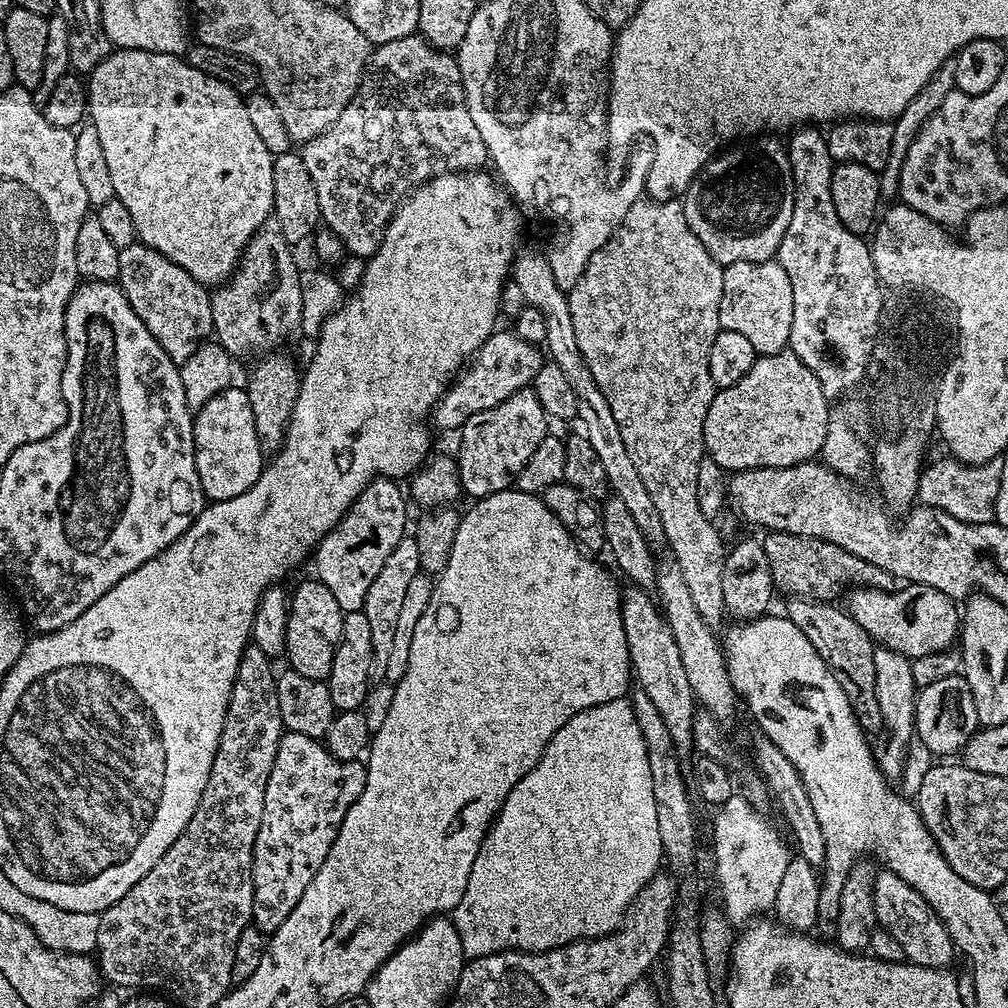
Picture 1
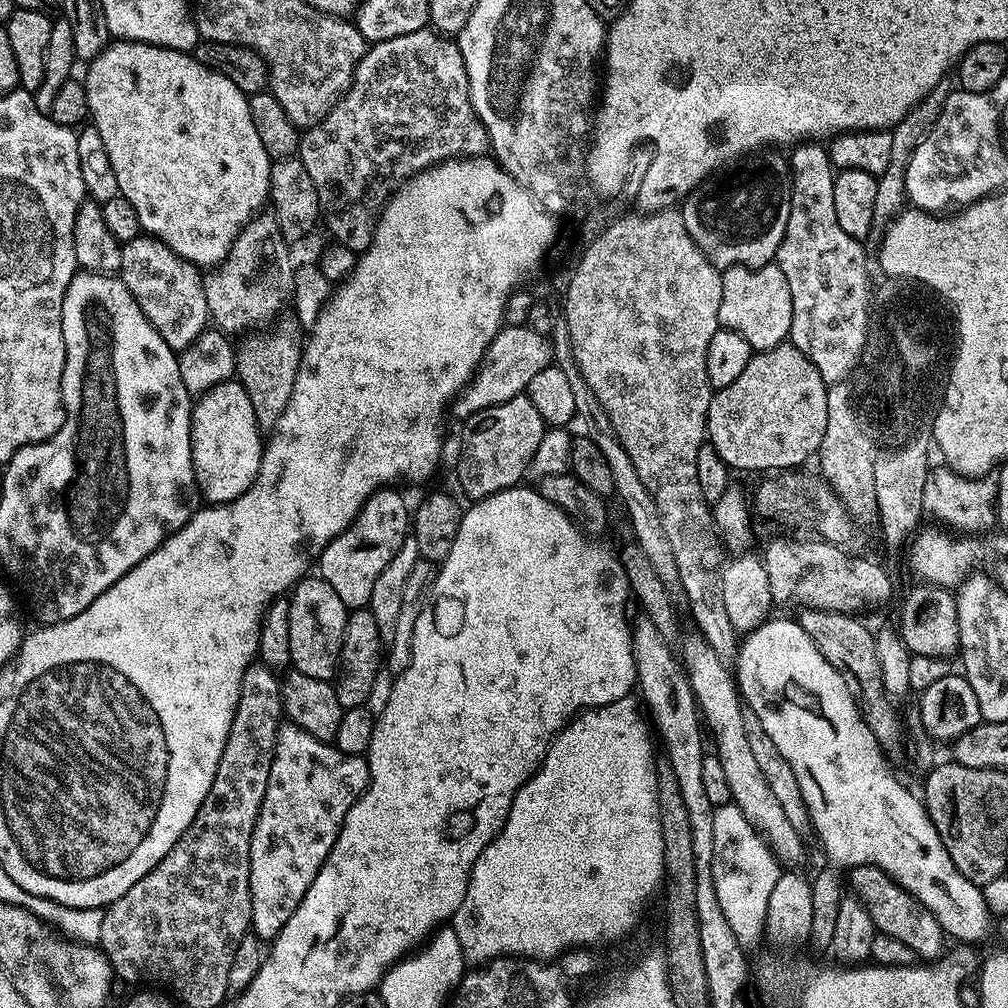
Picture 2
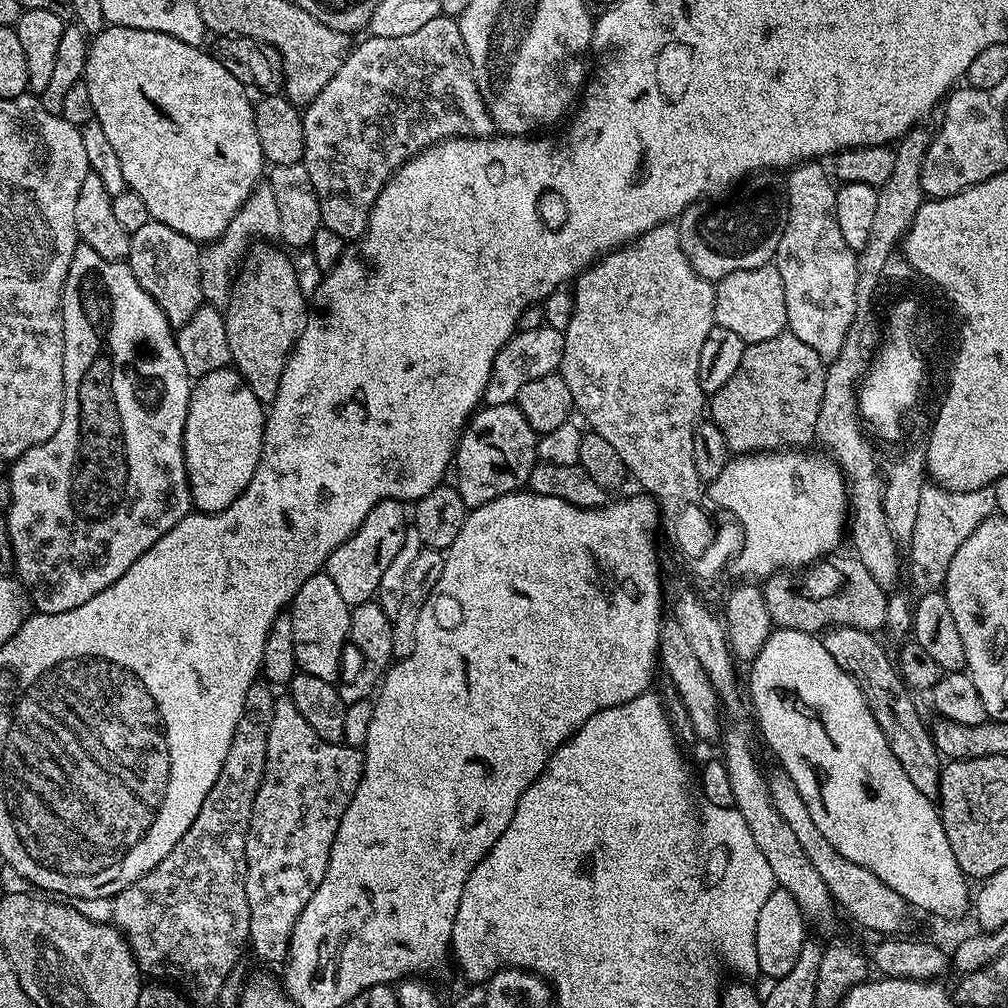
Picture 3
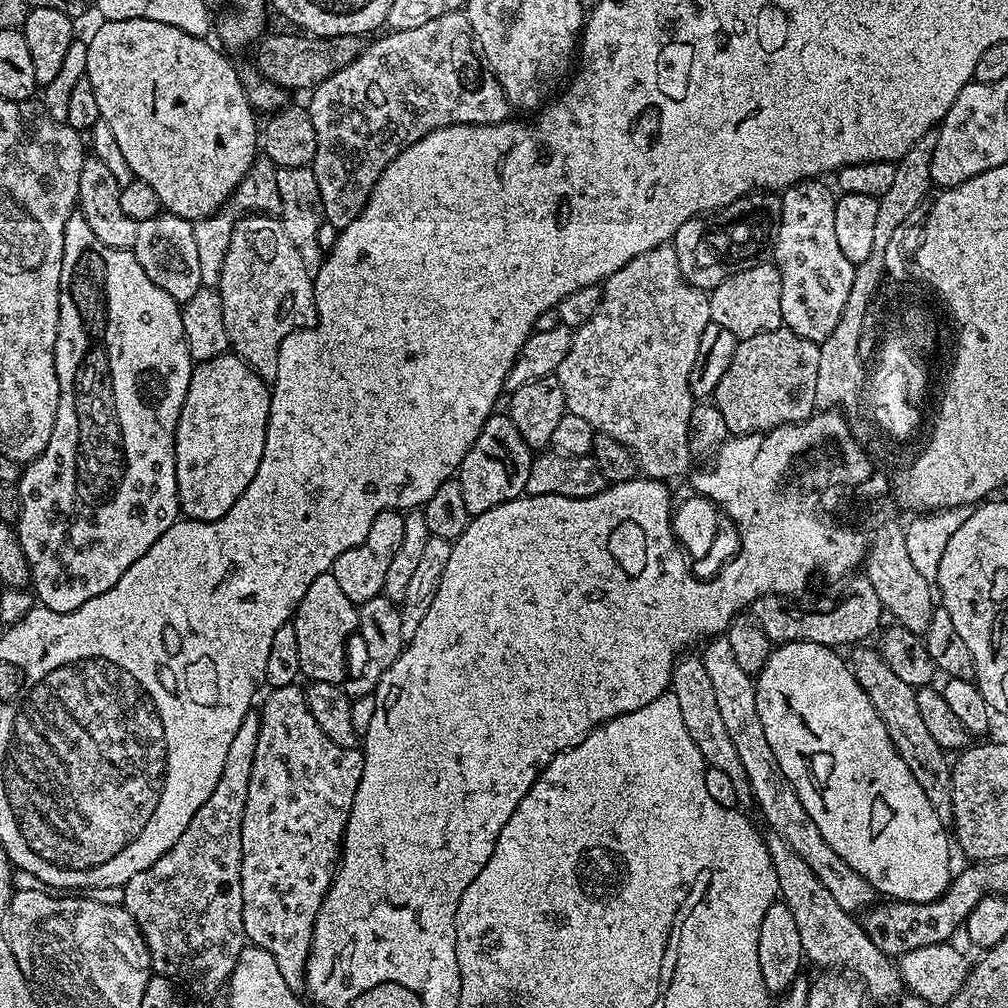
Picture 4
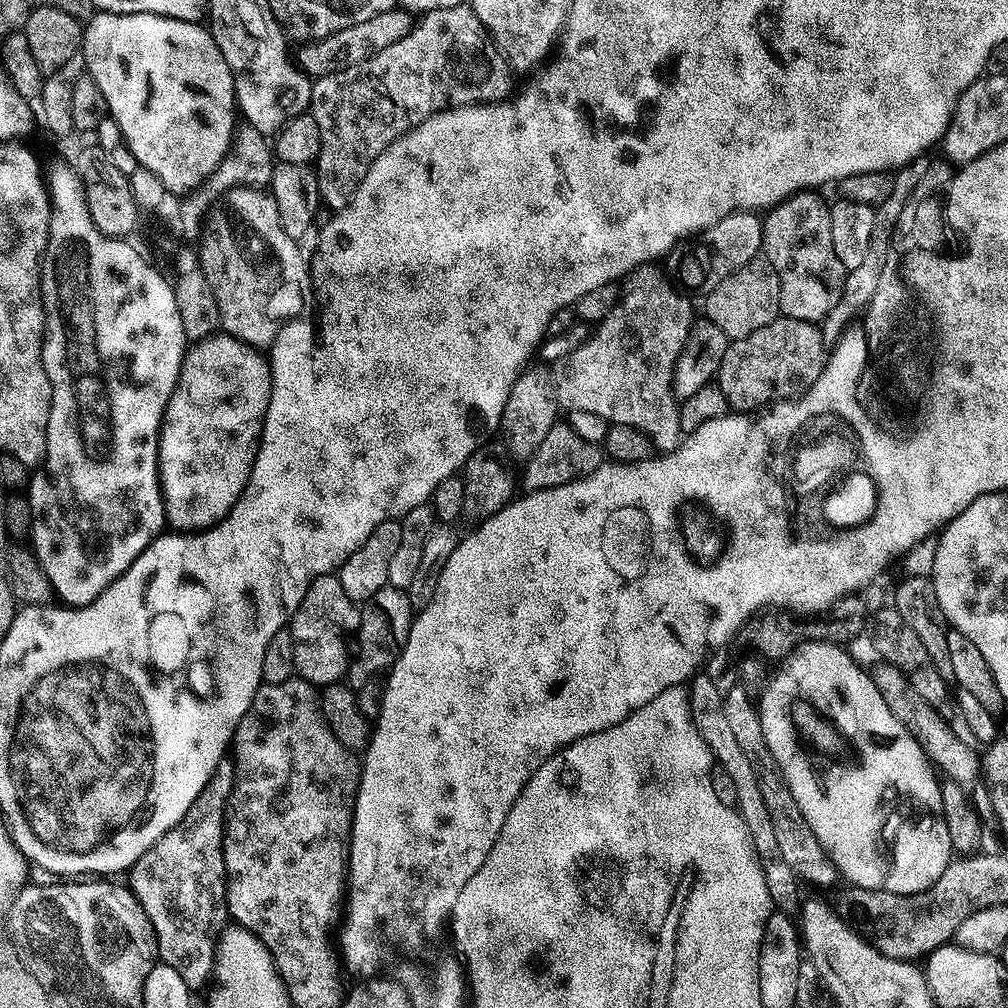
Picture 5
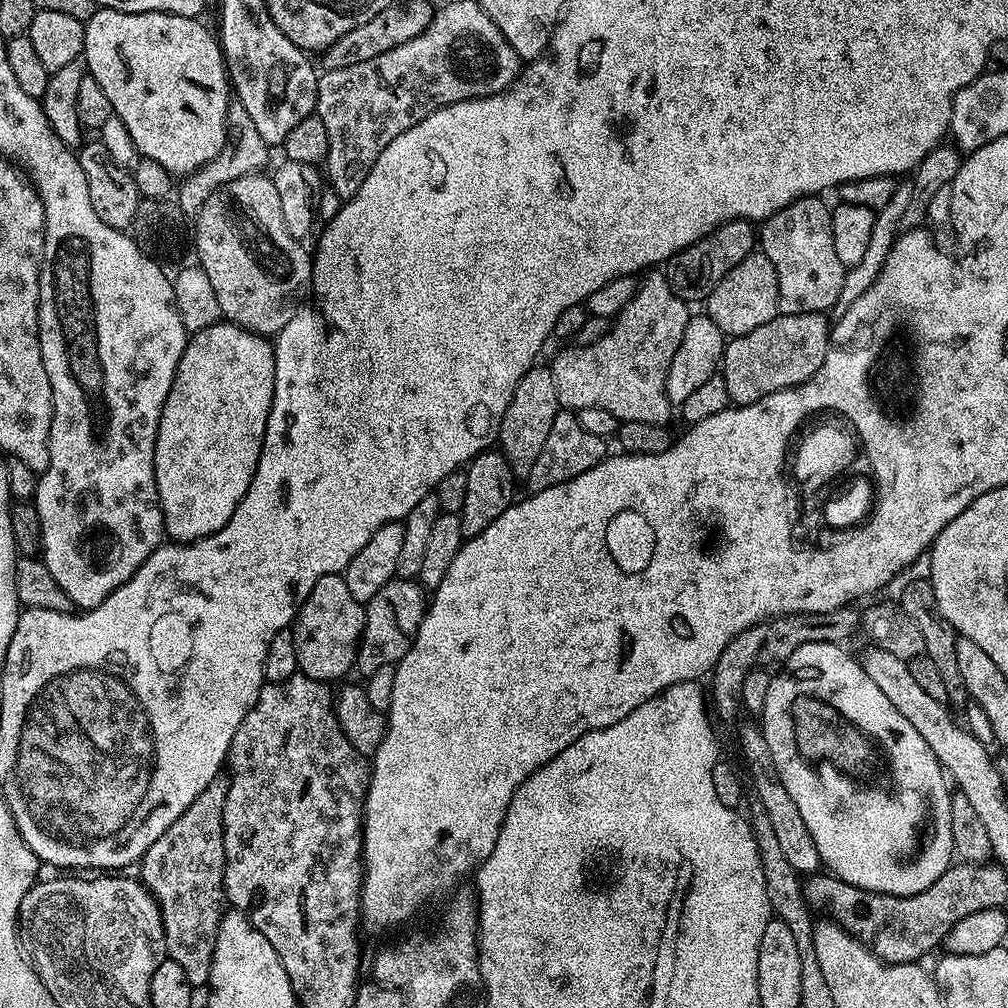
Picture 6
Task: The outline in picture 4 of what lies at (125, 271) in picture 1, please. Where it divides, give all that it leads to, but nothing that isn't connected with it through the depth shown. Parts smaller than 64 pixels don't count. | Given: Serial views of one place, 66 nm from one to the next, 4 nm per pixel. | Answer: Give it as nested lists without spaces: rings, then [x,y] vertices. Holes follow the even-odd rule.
[[[161,211],[159,216],[146,218],[146,222],[136,225],[133,254],[138,258],[138,266],[146,270],[146,278],[166,290],[170,298],[178,302],[189,300],[201,288],[200,245],[196,240],[193,221],[184,220],[172,212]]]

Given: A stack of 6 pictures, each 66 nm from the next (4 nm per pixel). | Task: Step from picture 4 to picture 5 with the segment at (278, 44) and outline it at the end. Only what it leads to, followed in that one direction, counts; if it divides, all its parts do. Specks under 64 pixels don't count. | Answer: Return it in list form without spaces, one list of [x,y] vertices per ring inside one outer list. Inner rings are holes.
[[[397,6],[386,10],[382,14],[374,14],[374,18],[366,18],[366,22],[358,22],[358,26],[346,26],[346,30],[338,30],[321,40],[310,40],[301,43],[299,45],[300,49],[297,50],[296,54],[294,52],[294,60],[300,71],[304,72],[309,78],[341,72],[350,66],[358,66],[362,62],[366,62],[374,54],[386,50],[386,46],[392,46],[394,42],[398,42],[398,38],[402,38],[412,29],[413,23],[413,17]]]

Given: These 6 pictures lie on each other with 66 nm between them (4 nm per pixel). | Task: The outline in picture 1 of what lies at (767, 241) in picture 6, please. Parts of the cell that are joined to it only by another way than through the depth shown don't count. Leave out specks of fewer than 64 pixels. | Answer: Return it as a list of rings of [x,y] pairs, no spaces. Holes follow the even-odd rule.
[[[800,126],[789,136],[792,137],[787,137],[786,140],[788,161],[792,167],[792,179],[796,181],[794,186],[794,214],[790,214],[790,226],[786,226],[786,234],[782,234],[782,242],[778,246],[775,255],[775,259],[782,266],[782,270],[786,270],[786,278],[790,278],[790,290],[794,290],[794,322],[790,322],[788,343],[790,351],[798,354],[798,358],[802,358],[802,362],[806,362],[806,366],[810,366],[810,370],[814,370],[814,378],[818,378],[818,382],[822,382],[824,392],[836,392],[840,391],[840,388],[847,387],[853,380],[856,380],[857,376],[860,376],[860,371],[864,367],[864,360],[871,344],[872,334],[875,331],[880,332],[880,323],[884,311],[882,285],[876,277],[876,267],[872,261],[872,249],[869,241],[864,236],[856,236],[850,230],[846,230],[846,226],[842,226],[842,222],[838,218],[838,210],[834,210],[834,198],[830,194],[834,161],[830,158],[825,133],[816,126]]]

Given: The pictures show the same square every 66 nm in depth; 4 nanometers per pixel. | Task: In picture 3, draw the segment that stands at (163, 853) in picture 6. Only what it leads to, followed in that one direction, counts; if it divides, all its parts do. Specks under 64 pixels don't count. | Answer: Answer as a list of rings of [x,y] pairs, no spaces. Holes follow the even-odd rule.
[[[264,682],[250,686],[242,718],[238,718],[238,726],[226,754],[226,762],[222,762],[218,782],[210,786],[210,794],[206,794],[202,810],[198,810],[198,818],[190,822],[190,830],[182,834],[174,850],[170,850],[170,854],[166,854],[166,858],[162,858],[154,870],[135,880],[112,900],[111,923],[120,929],[132,947],[132,954],[136,957],[141,973],[153,981],[175,986],[193,1005],[215,1005],[222,982],[226,981],[235,964],[242,960],[244,948],[246,952],[248,944],[250,906],[246,898],[246,838],[254,798],[264,777],[270,722],[274,718],[277,702],[277,697],[272,696],[271,691],[273,689]]]

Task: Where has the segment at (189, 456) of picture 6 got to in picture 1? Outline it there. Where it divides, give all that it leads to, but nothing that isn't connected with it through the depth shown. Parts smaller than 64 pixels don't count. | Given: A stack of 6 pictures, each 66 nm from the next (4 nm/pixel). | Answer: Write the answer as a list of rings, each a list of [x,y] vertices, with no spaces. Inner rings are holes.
[[[243,387],[222,390],[206,406],[195,409],[192,440],[196,443],[198,482],[209,501],[238,498],[238,494],[246,494],[258,482],[266,456],[260,451],[260,439],[254,430],[254,410],[250,410],[250,398]]]

